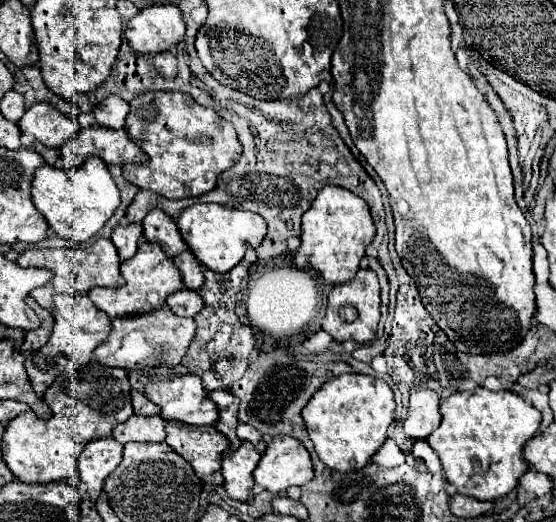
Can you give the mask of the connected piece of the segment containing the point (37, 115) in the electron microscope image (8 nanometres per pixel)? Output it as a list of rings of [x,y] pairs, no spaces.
[[[36,103],[20,119],[20,129],[34,135],[46,147],[58,149],[78,131],[78,121],[72,121],[50,103]]]

